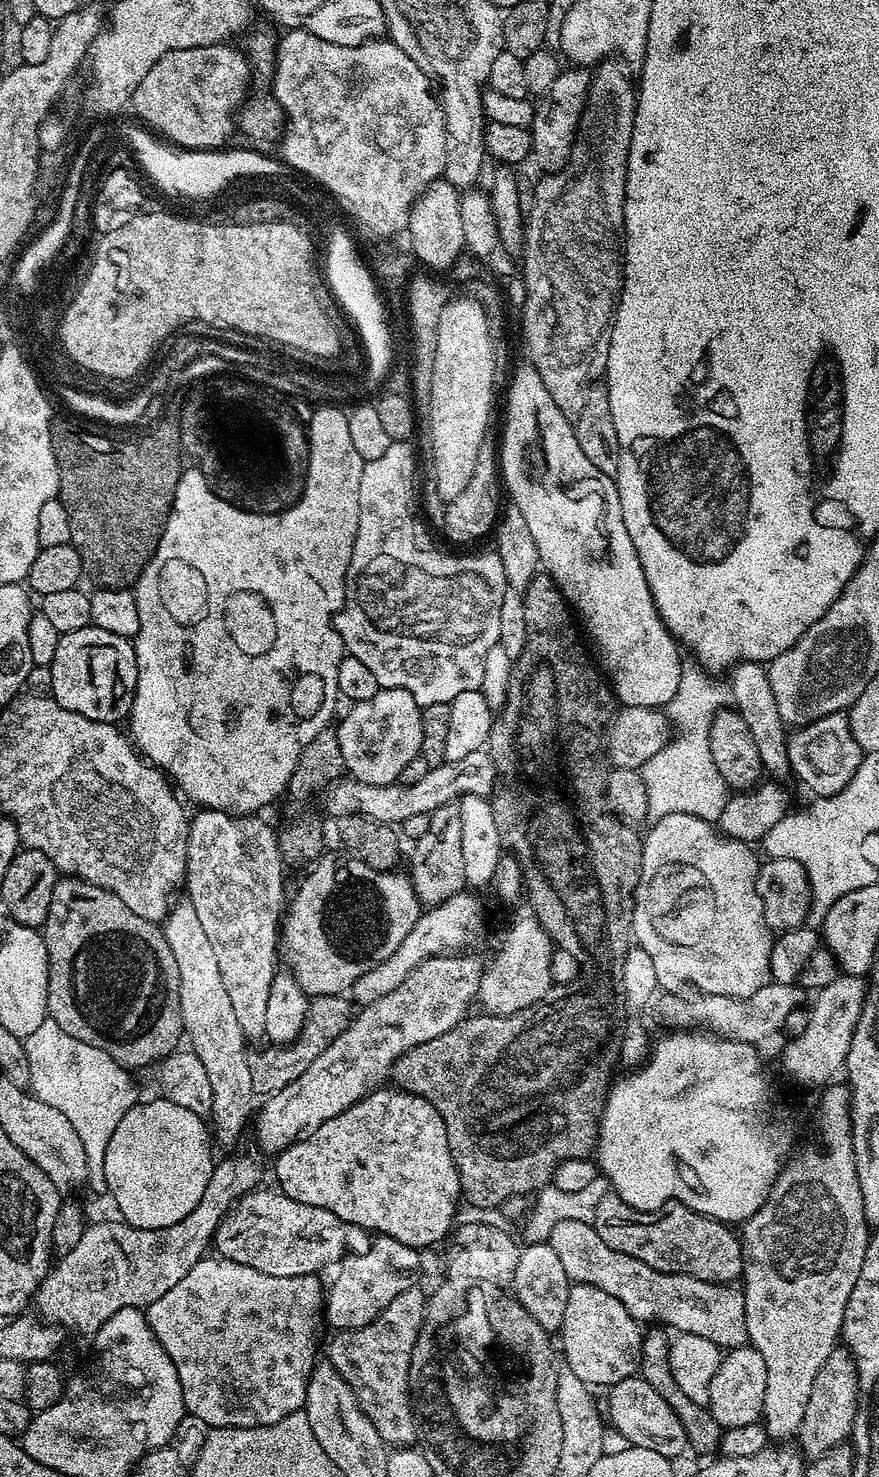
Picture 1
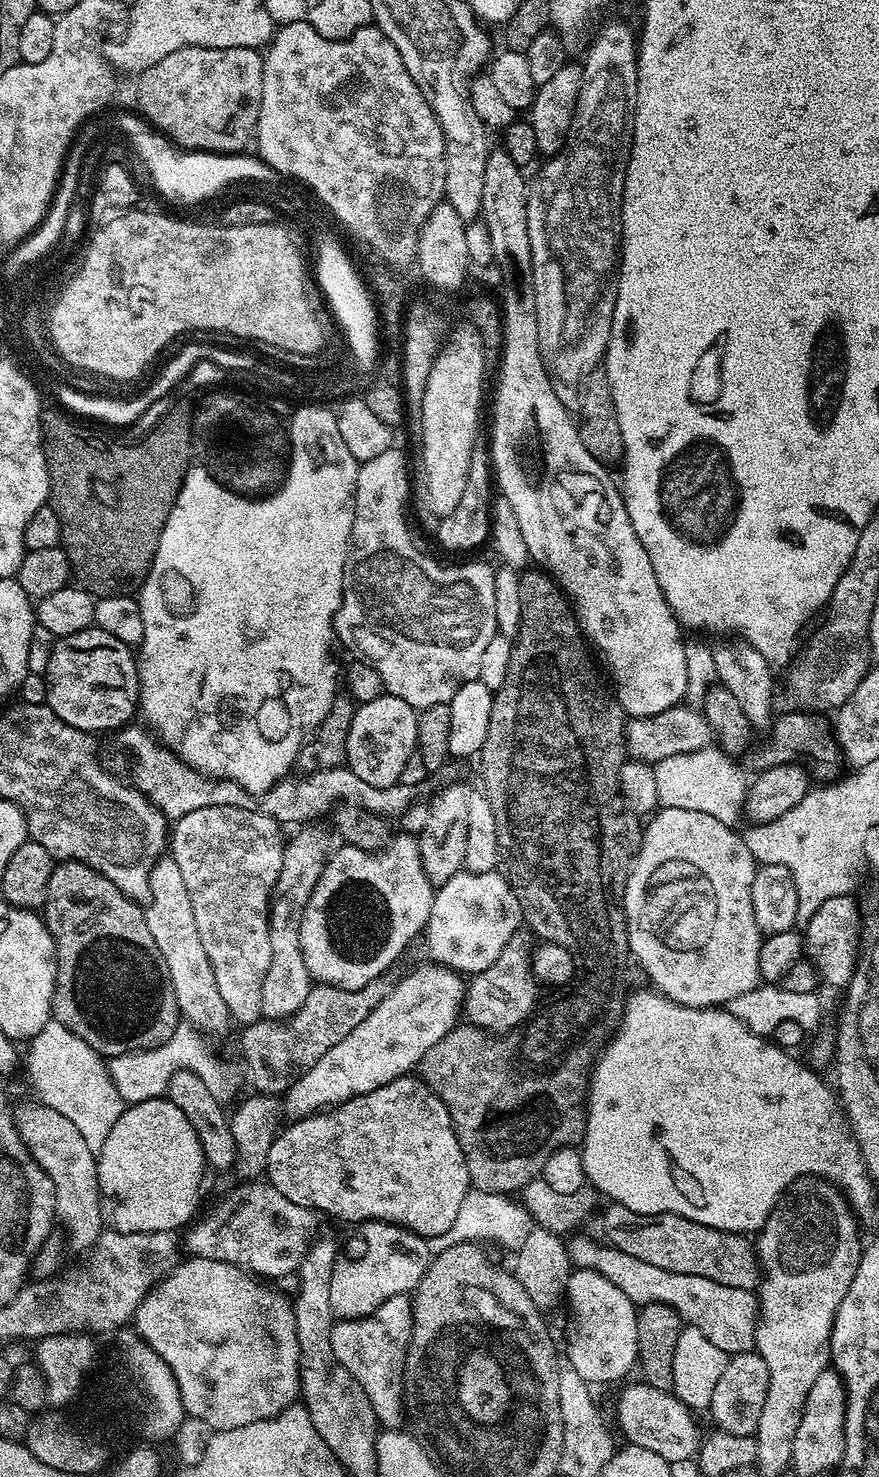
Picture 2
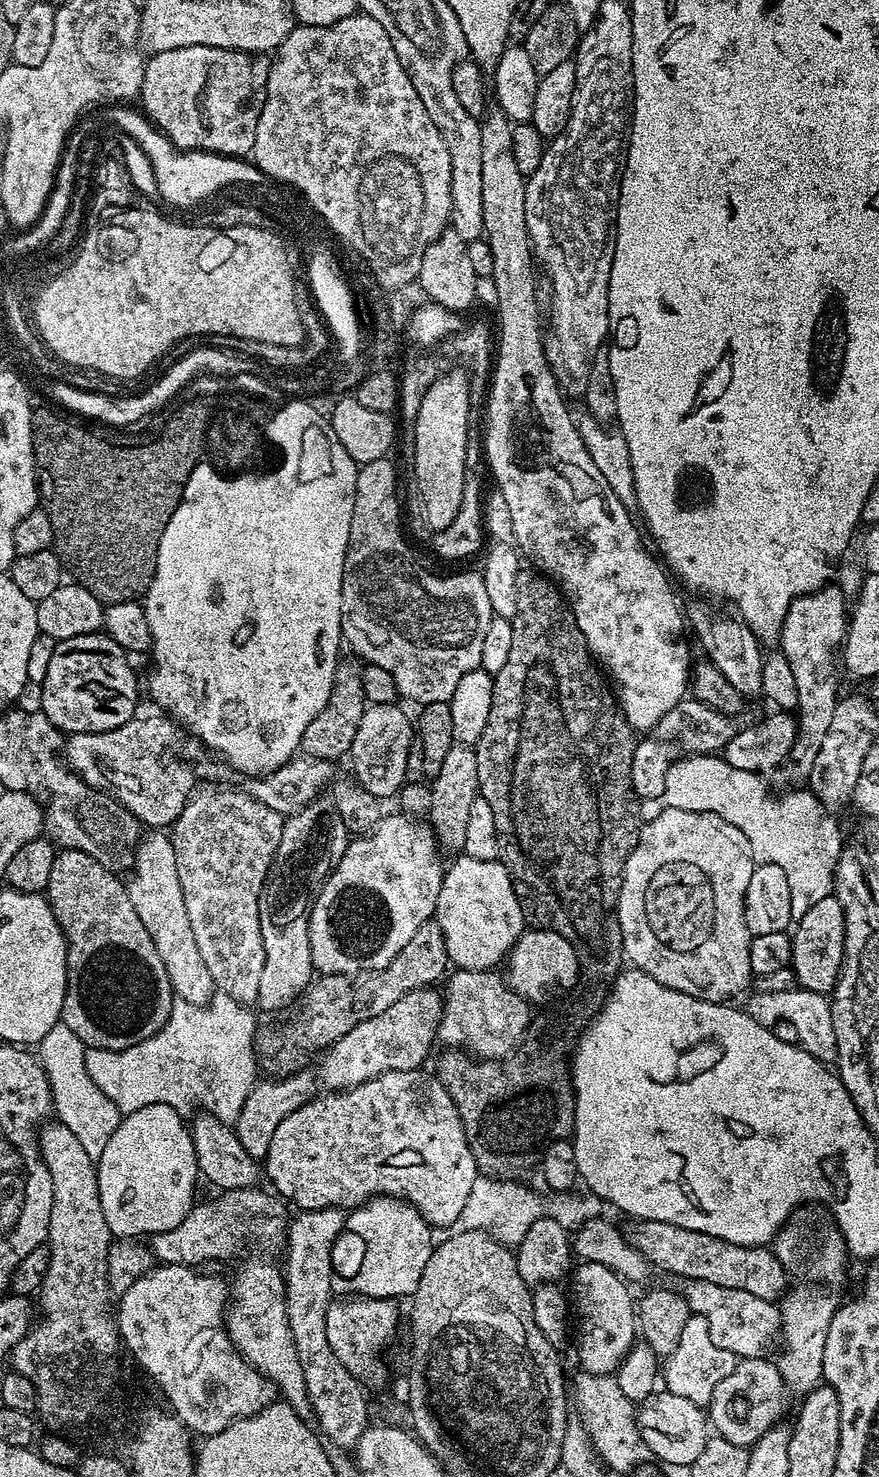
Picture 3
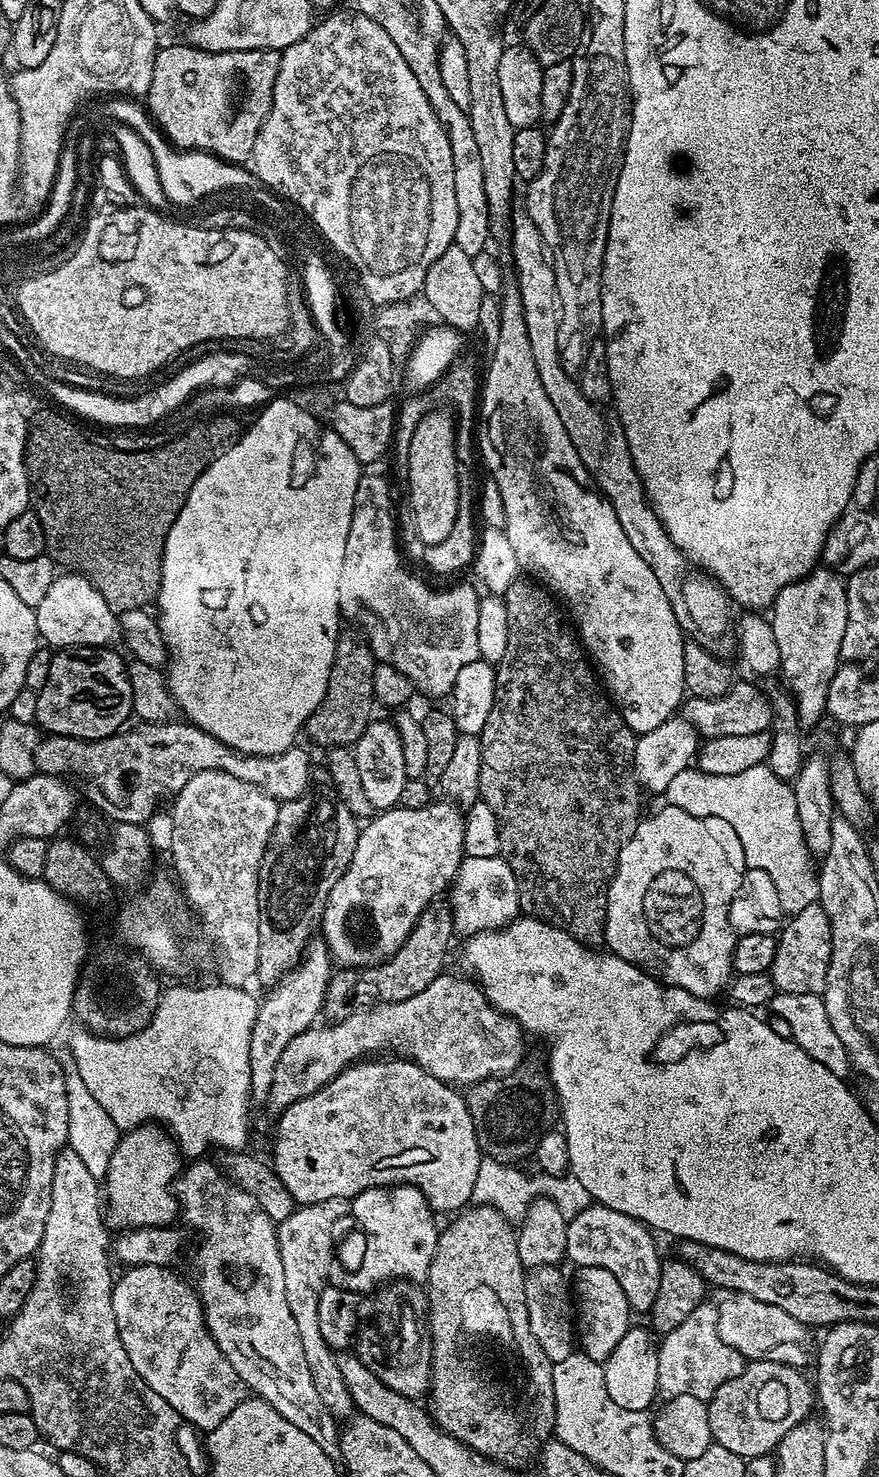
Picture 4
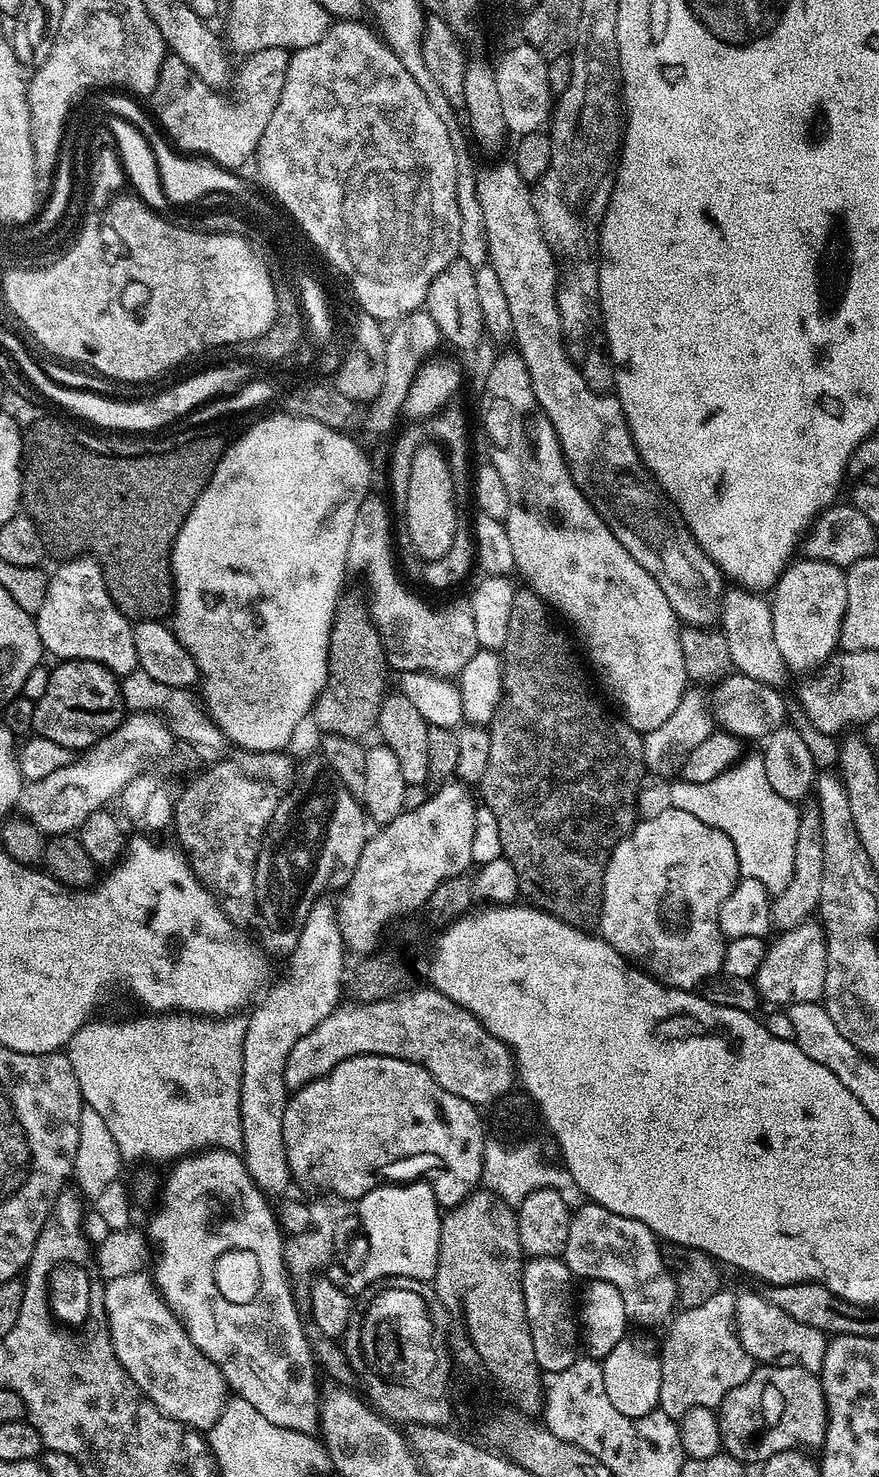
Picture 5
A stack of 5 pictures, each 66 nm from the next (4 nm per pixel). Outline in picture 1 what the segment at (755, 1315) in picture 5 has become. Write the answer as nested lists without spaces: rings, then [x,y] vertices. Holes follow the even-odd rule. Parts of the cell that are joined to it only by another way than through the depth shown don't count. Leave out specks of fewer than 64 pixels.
[[[568,1220],[558,1223],[548,1236],[547,1243],[551,1244],[554,1254],[558,1254],[558,1262],[562,1262],[562,1270],[566,1270],[572,1284],[590,1284],[606,1290],[606,1294],[614,1294],[614,1298],[618,1298],[618,1302],[622,1302],[622,1306],[626,1306],[626,1310],[630,1310],[630,1314],[638,1322],[652,1320],[648,1322],[655,1322],[669,1329],[677,1328],[675,1331],[680,1334],[689,1332],[710,1338],[710,1342],[717,1344],[721,1350],[742,1348],[749,1343],[744,1293],[739,1287],[713,1284],[710,1280],[699,1280],[677,1272],[654,1270],[654,1266],[646,1266],[646,1262],[638,1262],[638,1258],[630,1258],[630,1254],[622,1254],[606,1246],[595,1227],[586,1221]]]

